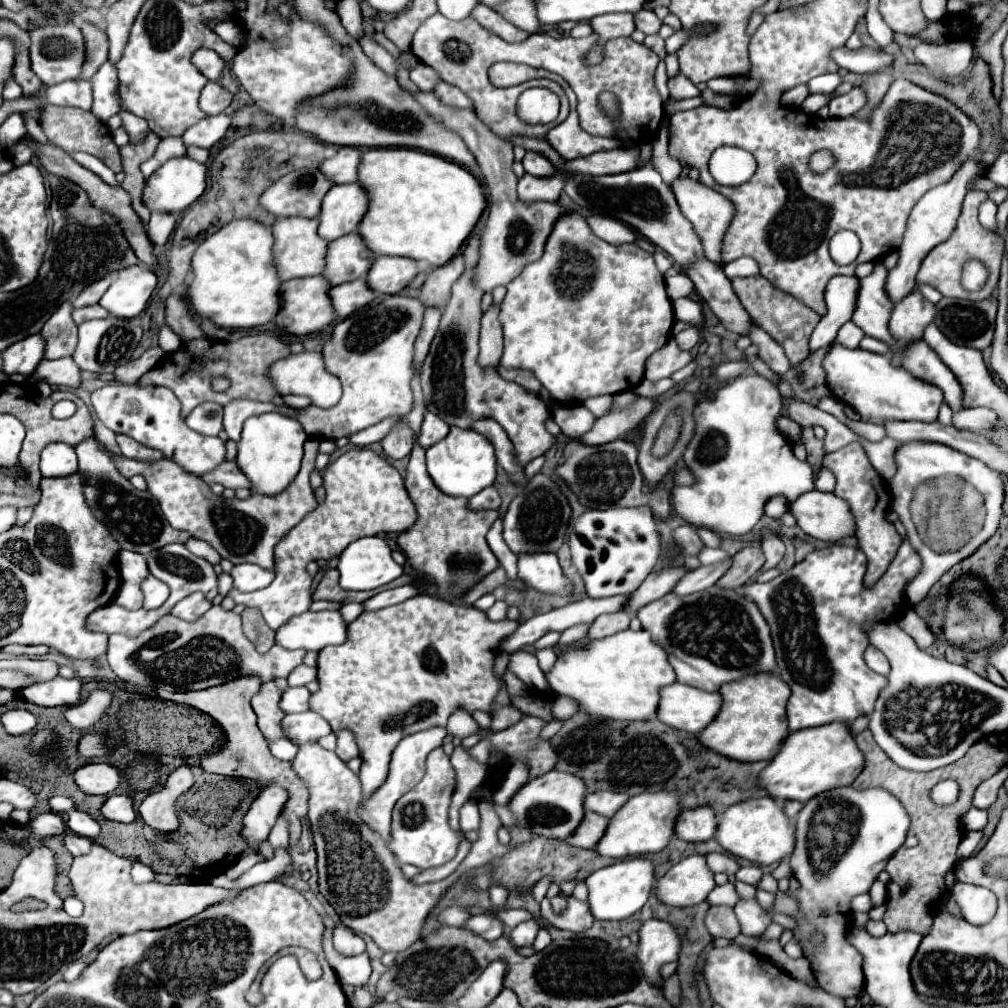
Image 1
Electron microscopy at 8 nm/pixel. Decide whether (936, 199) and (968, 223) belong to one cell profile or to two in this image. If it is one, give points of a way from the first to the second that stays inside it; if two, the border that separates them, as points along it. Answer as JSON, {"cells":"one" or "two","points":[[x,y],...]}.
{"cells":"two","points":[[917,284],[915,278],[926,255],[937,245],[947,241],[954,232],[957,220],[961,215],[962,203],[969,190]]}

